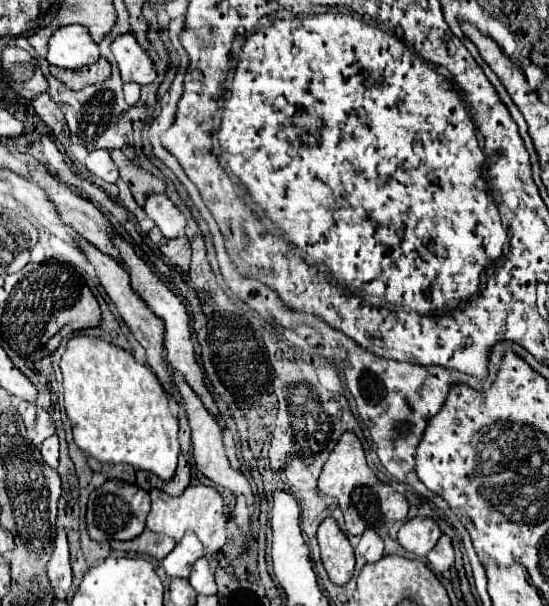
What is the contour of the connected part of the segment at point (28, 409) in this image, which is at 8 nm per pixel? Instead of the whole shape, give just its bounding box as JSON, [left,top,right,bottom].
[18,401,36,429]

